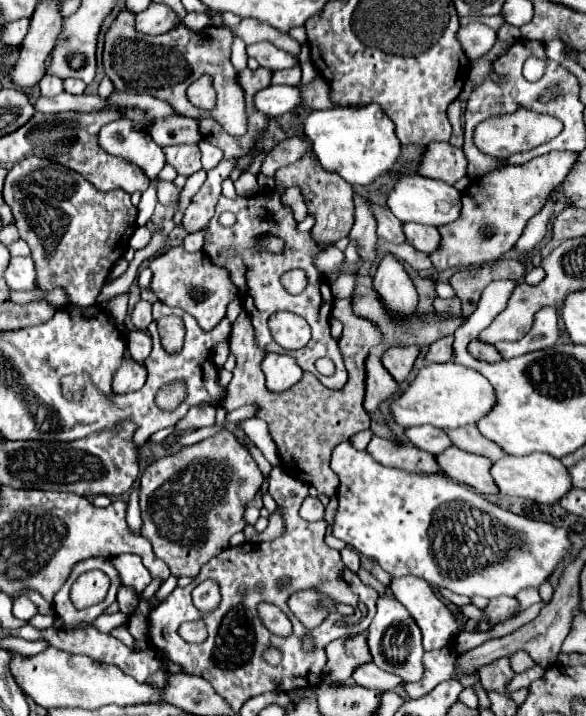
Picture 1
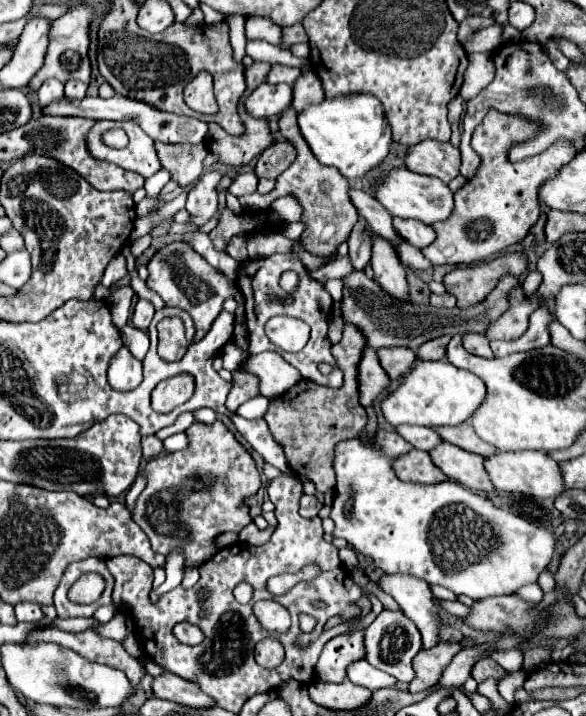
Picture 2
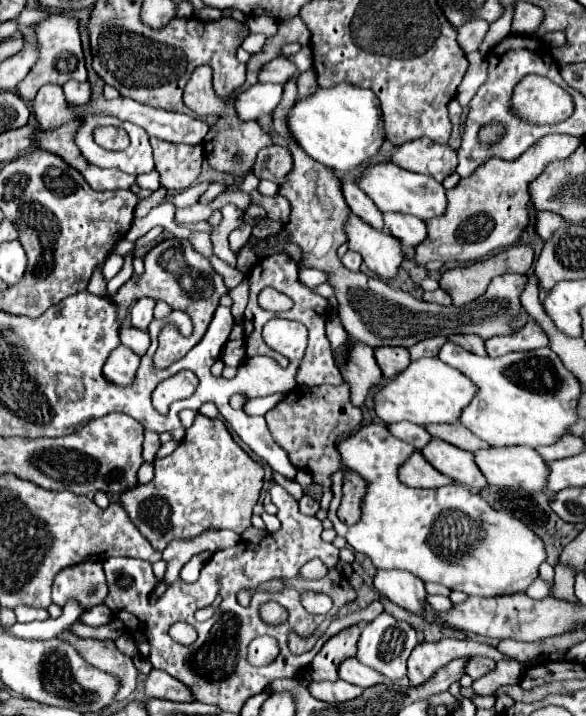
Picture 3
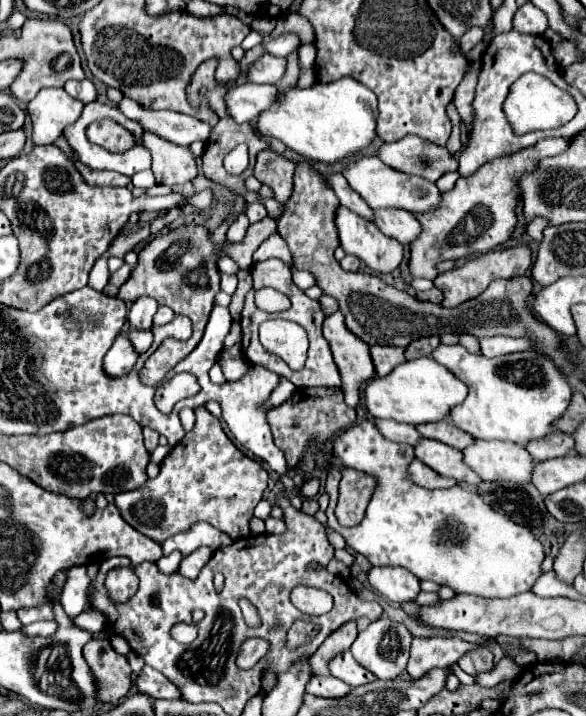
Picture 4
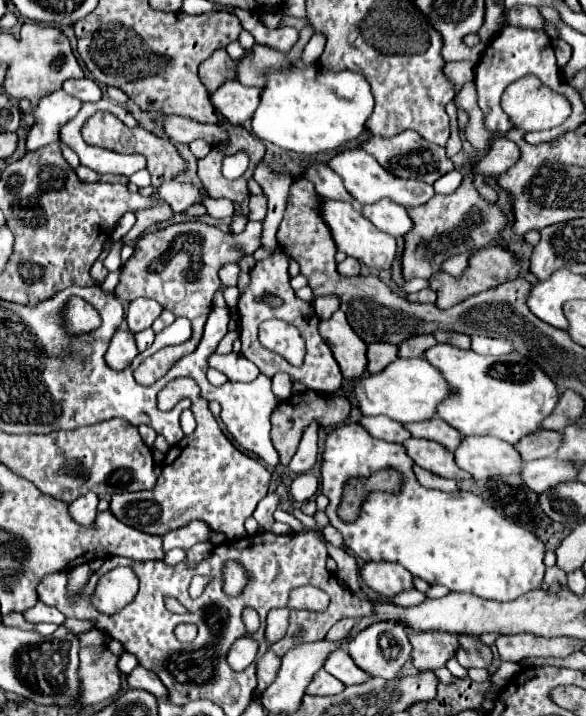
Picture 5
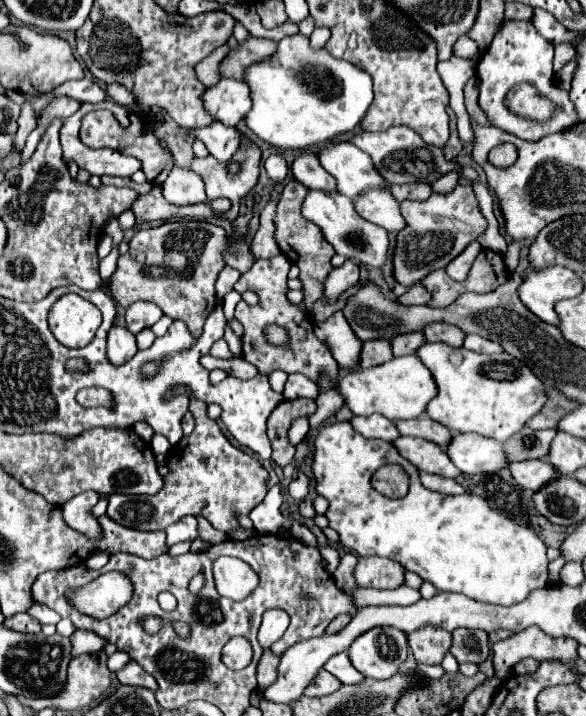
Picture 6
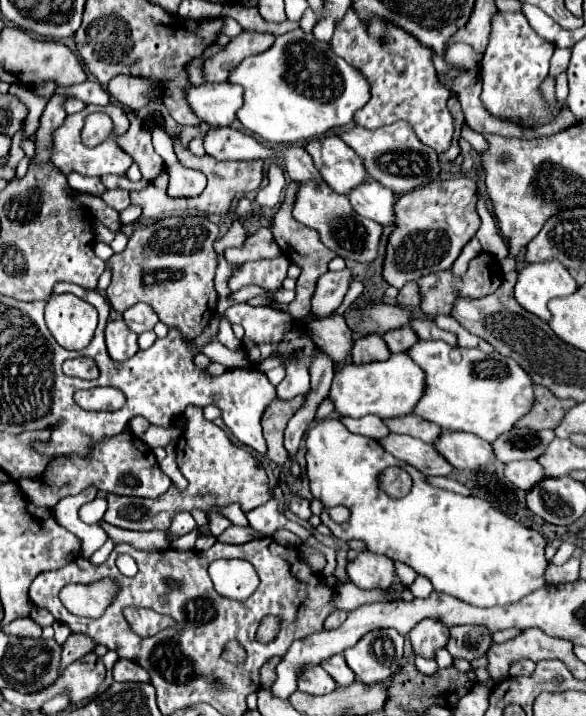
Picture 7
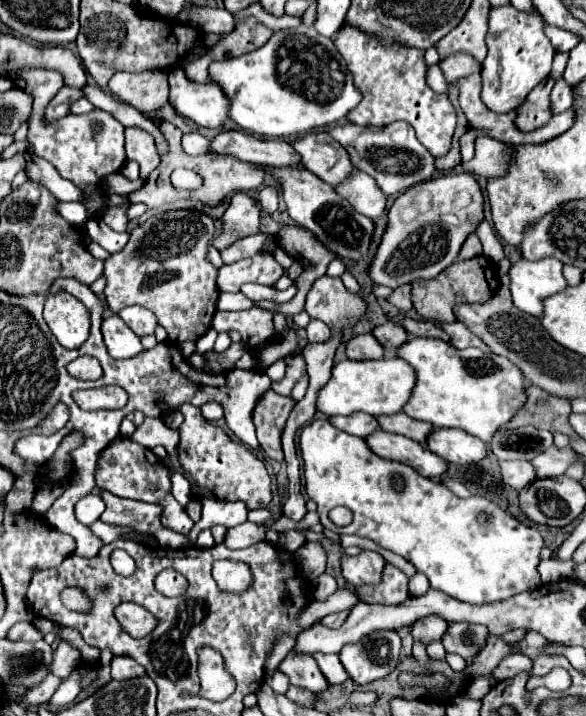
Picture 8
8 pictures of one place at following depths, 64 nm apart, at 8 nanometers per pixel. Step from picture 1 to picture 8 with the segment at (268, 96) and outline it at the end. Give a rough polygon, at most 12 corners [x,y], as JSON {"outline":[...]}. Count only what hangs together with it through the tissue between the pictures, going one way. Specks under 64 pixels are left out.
{"outline":[[170,72],[170,106],[204,128],[228,118],[216,84]]}

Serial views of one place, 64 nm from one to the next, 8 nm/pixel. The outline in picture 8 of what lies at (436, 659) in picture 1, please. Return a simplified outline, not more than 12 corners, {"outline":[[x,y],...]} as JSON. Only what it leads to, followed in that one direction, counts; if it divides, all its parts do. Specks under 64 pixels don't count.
{"outline":[[426,616],[412,624],[412,636],[428,644],[440,640],[448,622]]}

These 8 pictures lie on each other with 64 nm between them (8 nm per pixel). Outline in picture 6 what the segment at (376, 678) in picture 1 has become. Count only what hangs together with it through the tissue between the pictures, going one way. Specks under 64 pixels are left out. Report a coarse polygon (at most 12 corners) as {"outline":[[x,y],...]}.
{"outline":[[346,652],[332,656],[324,670],[342,684],[358,684],[364,676],[350,664]]}

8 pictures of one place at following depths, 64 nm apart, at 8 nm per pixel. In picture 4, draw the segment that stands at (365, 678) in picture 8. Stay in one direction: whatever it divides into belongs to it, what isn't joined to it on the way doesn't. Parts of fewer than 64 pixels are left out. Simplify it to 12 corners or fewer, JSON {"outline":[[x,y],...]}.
{"outline":[[378,618],[350,652],[376,678],[394,680],[410,656],[404,624]]}

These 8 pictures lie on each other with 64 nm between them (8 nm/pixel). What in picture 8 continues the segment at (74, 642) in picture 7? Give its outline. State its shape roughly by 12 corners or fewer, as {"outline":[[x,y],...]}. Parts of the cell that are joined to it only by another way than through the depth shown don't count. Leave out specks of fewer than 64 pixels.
{"outline":[[62,642],[54,662],[50,674],[64,678],[78,666],[78,650]]}

